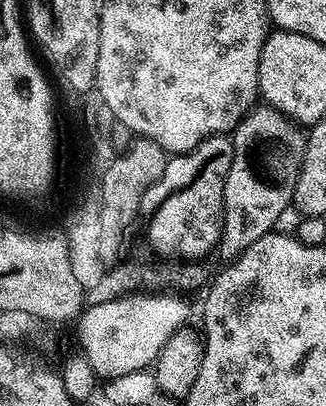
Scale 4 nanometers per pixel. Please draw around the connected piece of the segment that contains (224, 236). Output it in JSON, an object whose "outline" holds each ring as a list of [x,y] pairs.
{"outline":[[[269,104],[252,107],[234,128],[231,139],[233,141],[232,166],[228,171],[228,177],[225,178],[221,236],[214,251],[215,257],[219,259],[217,264],[219,268],[234,263],[244,249],[248,249],[248,246],[254,244],[260,237],[269,234],[284,211],[291,208],[305,151],[303,130]]]}

